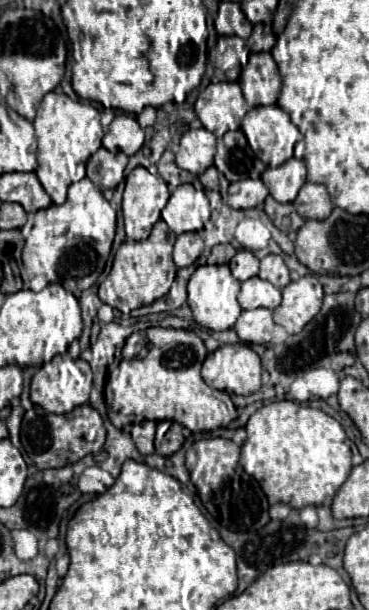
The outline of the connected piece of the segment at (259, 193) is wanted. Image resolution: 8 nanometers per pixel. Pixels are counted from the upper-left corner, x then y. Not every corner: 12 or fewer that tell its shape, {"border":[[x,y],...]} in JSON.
{"border":[[261,179],[229,185],[233,209],[261,205],[269,191]]}

